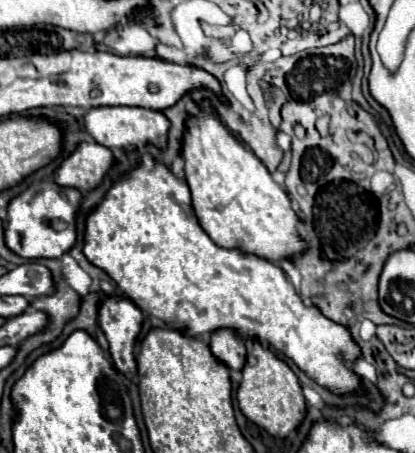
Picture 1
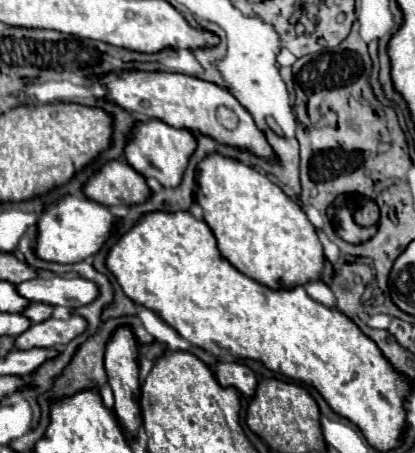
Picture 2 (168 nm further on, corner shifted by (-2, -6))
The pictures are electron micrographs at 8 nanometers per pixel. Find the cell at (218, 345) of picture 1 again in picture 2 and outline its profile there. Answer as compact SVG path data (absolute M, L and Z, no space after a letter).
M218 362L214 366L214 370L216 370L216 380L218 380L220 386L232 386L232 388L248 394L248 396L254 394L254 390L256 390L256 374L246 364Z

